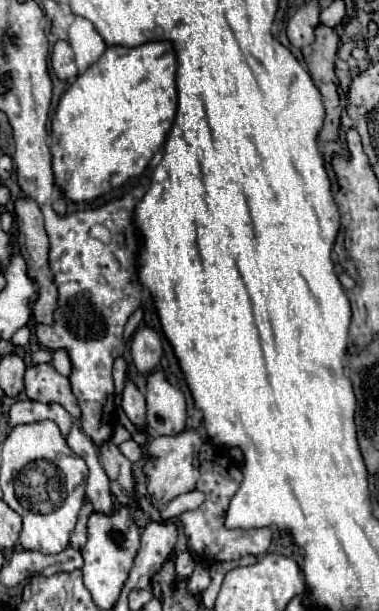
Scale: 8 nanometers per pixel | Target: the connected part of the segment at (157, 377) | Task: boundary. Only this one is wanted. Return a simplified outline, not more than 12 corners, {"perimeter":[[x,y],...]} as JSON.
{"perimeter":[[162,371],[148,377],[148,429],[178,435],[186,401]]}

